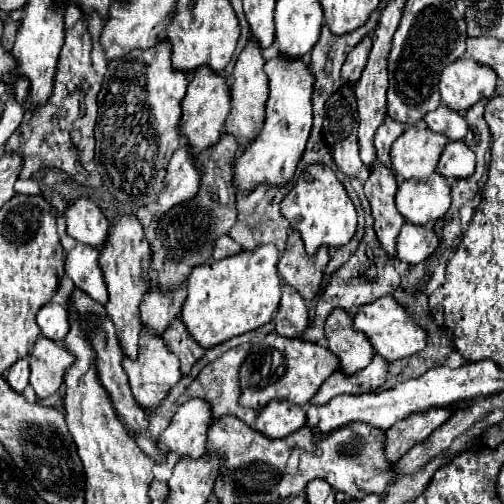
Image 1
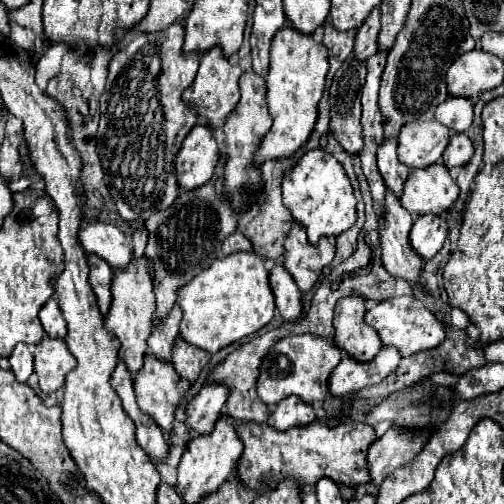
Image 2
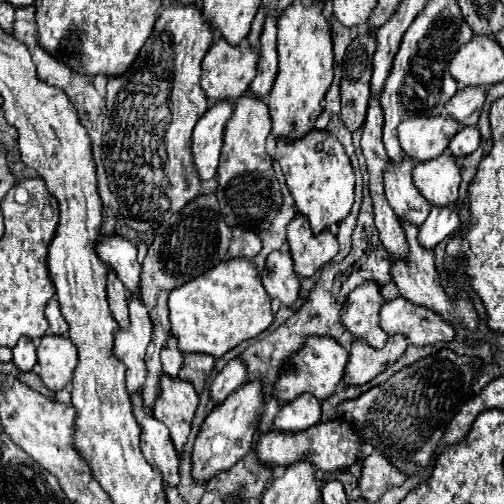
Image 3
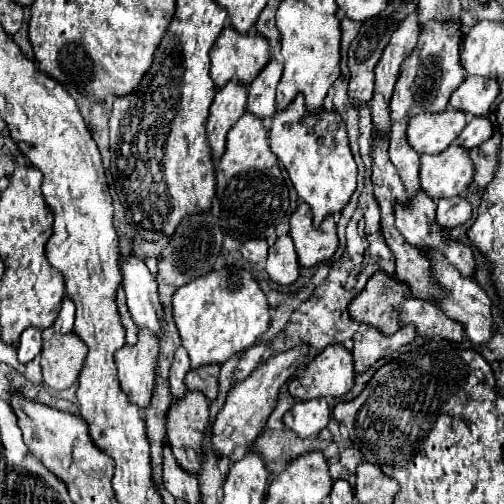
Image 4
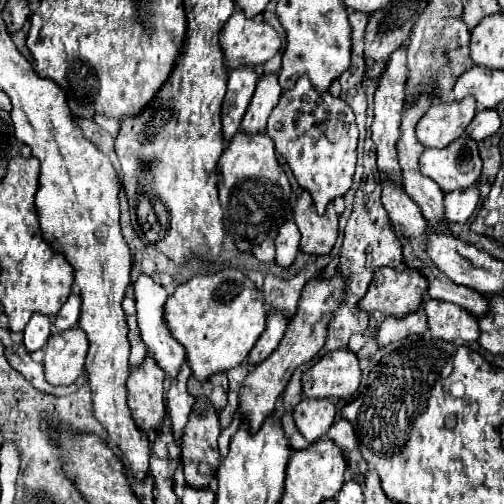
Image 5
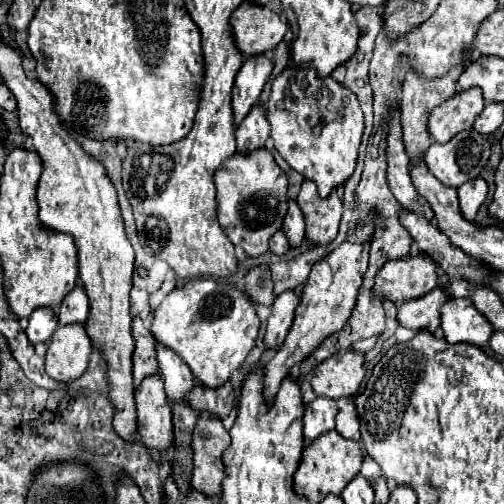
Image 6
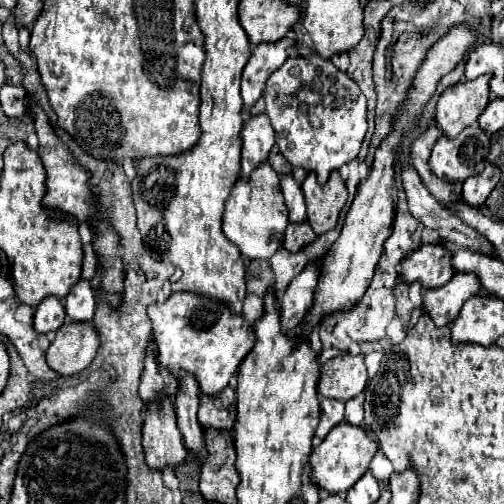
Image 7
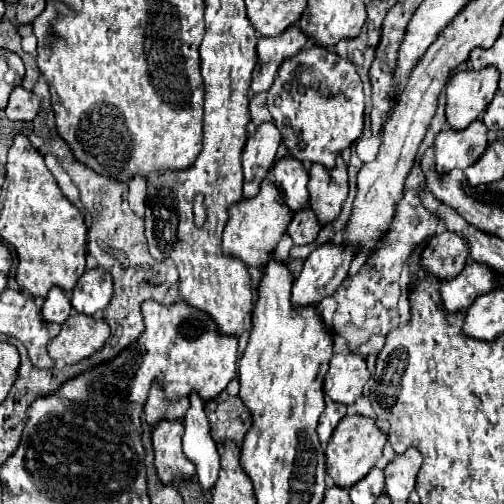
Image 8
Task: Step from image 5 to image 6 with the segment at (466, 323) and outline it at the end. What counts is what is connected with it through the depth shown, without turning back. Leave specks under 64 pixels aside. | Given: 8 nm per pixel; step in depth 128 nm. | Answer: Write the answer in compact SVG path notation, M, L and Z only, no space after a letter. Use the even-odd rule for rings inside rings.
M446 300L440 308L440 328L444 332L444 340L448 344L468 342L474 346L484 346L490 340L492 326L476 308L472 308L470 300Z

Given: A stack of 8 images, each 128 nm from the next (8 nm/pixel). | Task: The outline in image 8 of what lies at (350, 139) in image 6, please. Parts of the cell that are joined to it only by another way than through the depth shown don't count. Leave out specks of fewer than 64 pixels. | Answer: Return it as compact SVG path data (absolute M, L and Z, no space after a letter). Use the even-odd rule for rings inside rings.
M312 44L306 50L302 50L296 58L284 60L284 64L280 66L274 78L274 84L268 90L268 110L272 114L276 128L282 132L284 144L292 158L312 164L318 162L326 170L332 170L336 156L362 136L362 128L364 128L362 82L356 74L354 64L348 58L340 58L338 54L332 54L326 48Z

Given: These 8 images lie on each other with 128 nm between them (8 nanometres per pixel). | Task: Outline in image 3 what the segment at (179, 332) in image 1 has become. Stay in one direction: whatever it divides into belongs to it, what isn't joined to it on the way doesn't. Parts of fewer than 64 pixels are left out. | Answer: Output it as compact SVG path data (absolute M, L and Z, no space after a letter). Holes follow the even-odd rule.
M184 354L184 364L178 372L180 380L188 380L194 384L196 392L202 392L206 378L214 368L214 358L208 354Z

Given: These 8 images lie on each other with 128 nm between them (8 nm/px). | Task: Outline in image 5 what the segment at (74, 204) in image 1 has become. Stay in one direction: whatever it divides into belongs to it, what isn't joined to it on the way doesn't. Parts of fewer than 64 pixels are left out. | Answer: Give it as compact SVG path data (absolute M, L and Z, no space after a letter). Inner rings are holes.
M140 274L136 278L136 282L132 284L134 286L134 300L136 300L136 318L138 318L138 328L140 328L140 336L148 348L148 352L152 352L154 360L158 362L158 366L170 376L174 378L176 372L180 370L180 364L184 364L186 360L186 352L182 348L180 342L174 340L170 328L164 324L164 304L166 304L166 290L152 278L152 276L146 276L146 274Z

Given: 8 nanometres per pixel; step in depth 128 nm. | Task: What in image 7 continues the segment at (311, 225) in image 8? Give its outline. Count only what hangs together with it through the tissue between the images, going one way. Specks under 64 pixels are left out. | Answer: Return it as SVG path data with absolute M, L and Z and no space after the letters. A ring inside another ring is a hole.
M304 222L304 224L288 224L286 232L284 232L284 240L282 240L282 246L290 252L298 252L302 250L308 242L312 242L316 238L316 234L312 232L310 224Z

